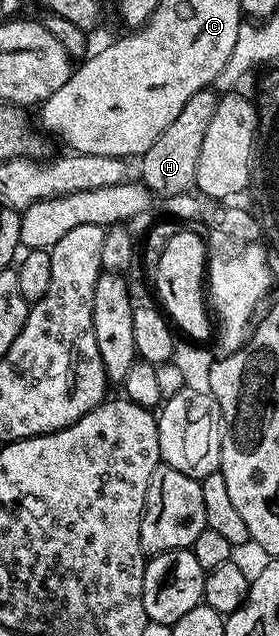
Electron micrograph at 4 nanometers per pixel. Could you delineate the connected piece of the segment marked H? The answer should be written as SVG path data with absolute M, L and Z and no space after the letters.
M210 87L202 88L189 102L185 102L181 114L161 130L161 138L149 146L149 150L141 158L143 164L142 183L156 197L168 198L190 193L197 174L197 158L201 158L201 142L205 138L205 129L213 119L213 110L217 110L219 96Z

